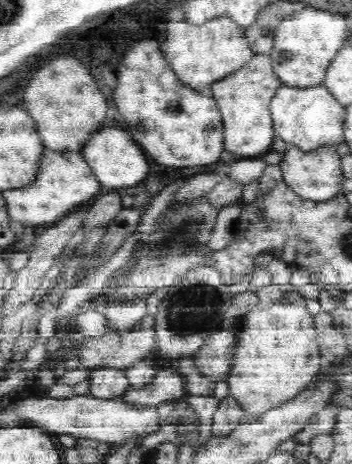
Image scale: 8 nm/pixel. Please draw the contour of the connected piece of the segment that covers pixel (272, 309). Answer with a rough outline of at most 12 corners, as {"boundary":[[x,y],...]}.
{"boundary":[[302,304],[251,309],[227,383],[247,417],[295,399],[323,356]]}

